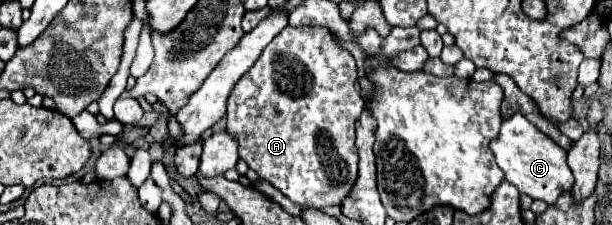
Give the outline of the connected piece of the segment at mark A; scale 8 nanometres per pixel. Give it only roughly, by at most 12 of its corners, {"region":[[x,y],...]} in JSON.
{"region":[[281,30],[229,94],[227,132],[295,204],[357,182],[357,62]]}

